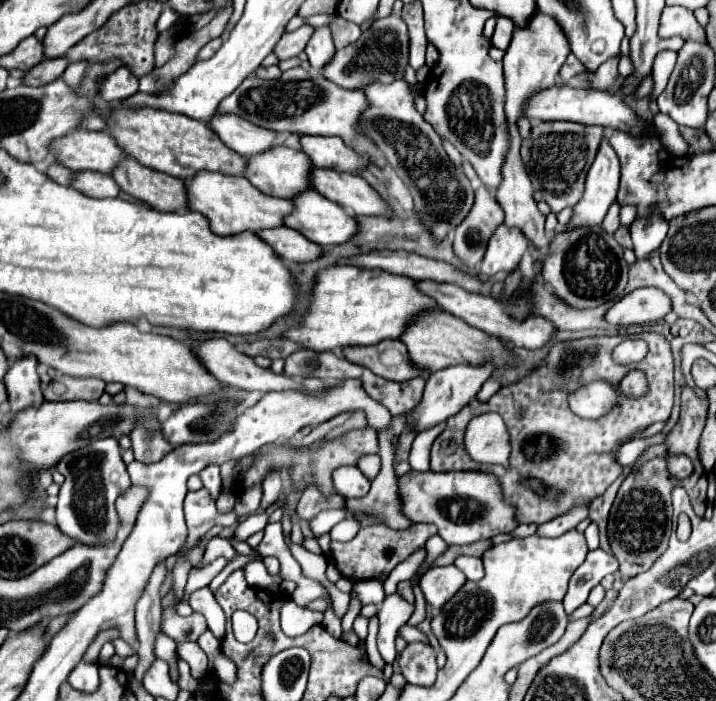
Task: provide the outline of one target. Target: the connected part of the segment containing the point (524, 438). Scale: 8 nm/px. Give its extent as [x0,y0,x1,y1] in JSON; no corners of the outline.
[432,332,674,524]

